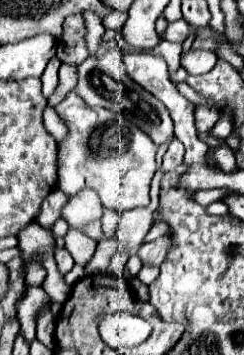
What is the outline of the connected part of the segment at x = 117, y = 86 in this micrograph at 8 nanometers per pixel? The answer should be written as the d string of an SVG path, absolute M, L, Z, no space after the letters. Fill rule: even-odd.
M109 49L101 57L87 57L83 63L79 63L75 91L77 91L77 95L81 95L85 105L111 109L111 111L119 113L121 117L129 119L131 123L135 123L137 127L141 127L141 131L145 131L153 139L155 145L161 145L161 143L173 139L173 121L169 117L167 107L163 107L163 103L159 99L155 99L151 93L143 91L137 83L133 83L125 75L125 67L121 63L119 49Z

